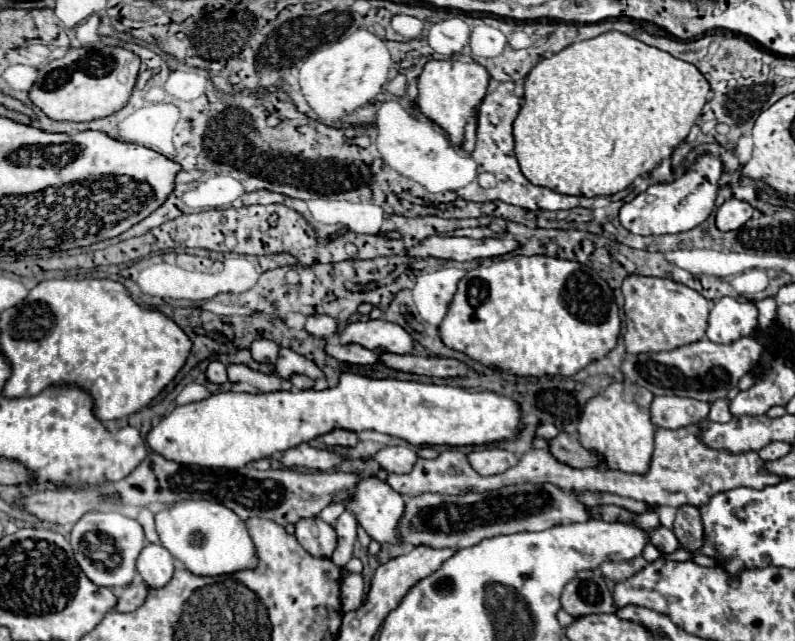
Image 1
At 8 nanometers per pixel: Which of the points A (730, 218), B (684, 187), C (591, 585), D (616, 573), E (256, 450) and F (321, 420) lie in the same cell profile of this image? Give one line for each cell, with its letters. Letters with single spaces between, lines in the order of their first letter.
A
B
C
D
E F

